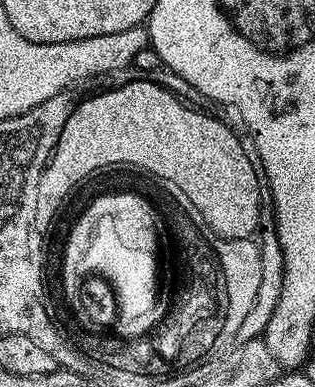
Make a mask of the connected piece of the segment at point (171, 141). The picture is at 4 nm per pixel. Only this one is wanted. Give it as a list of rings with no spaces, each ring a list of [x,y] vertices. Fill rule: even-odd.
[[[146,80],[144,82],[128,82],[114,90],[107,90],[107,95],[103,98],[97,98],[97,101],[86,103],[82,106],[77,114],[73,115],[69,124],[65,127],[65,134],[62,135],[61,143],[55,144],[53,155],[49,157],[48,164],[43,168],[41,179],[39,180],[39,197],[35,200],[35,228],[42,236],[48,235],[49,225],[53,222],[53,217],[57,214],[57,209],[65,202],[65,197],[80,184],[84,178],[89,178],[93,173],[97,174],[102,171],[102,163],[113,162],[116,159],[125,159],[128,162],[141,163],[141,166],[149,167],[149,170],[156,171],[157,174],[164,175],[165,178],[172,178],[173,182],[177,182],[178,186],[184,187],[189,191],[189,195],[193,198],[193,203],[200,207],[201,213],[205,214],[204,218],[209,219],[212,226],[220,229],[219,235],[223,238],[253,238],[258,233],[261,216],[263,213],[263,203],[261,200],[261,192],[263,189],[263,178],[259,173],[258,167],[247,156],[245,151],[245,142],[237,139],[237,134],[225,122],[220,122],[217,118],[212,118],[209,112],[204,109],[196,109],[184,102],[180,102],[176,96],[162,86],[160,81]]]

